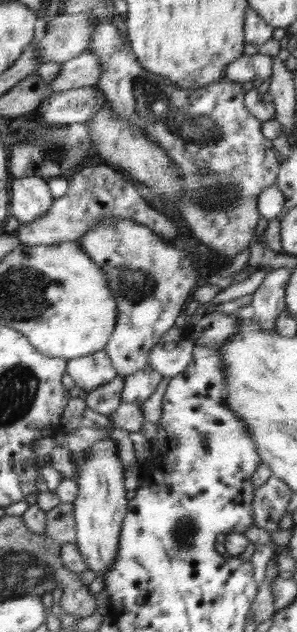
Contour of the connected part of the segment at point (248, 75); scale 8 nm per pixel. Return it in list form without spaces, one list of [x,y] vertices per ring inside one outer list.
[[[242,54],[240,58],[234,59],[230,65],[224,67],[222,75],[224,80],[234,81],[236,83],[244,83],[260,79],[260,81],[268,81],[272,77],[272,56],[262,54]]]

